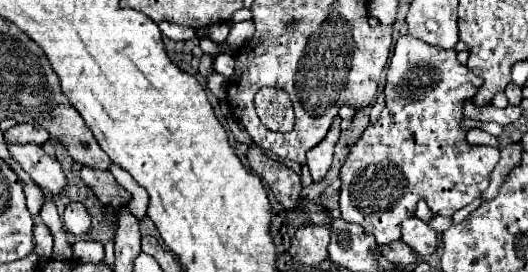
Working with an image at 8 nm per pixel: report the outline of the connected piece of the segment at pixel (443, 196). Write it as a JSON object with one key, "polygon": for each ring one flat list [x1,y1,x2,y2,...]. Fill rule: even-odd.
{"polygon":[[409,34,401,36,387,70,385,110,379,120,363,132,357,144,351,146,349,156,341,166,341,216,347,222,361,224,381,246,401,238,401,222,415,214,419,200,425,200,427,206,431,206,431,212,439,216,453,216,463,206,471,204,489,186,489,174,499,162,499,148,471,146,465,140,467,130,461,128,463,104,473,100,483,82,461,64,455,54,455,50,429,46,419,38,409,38]]}

